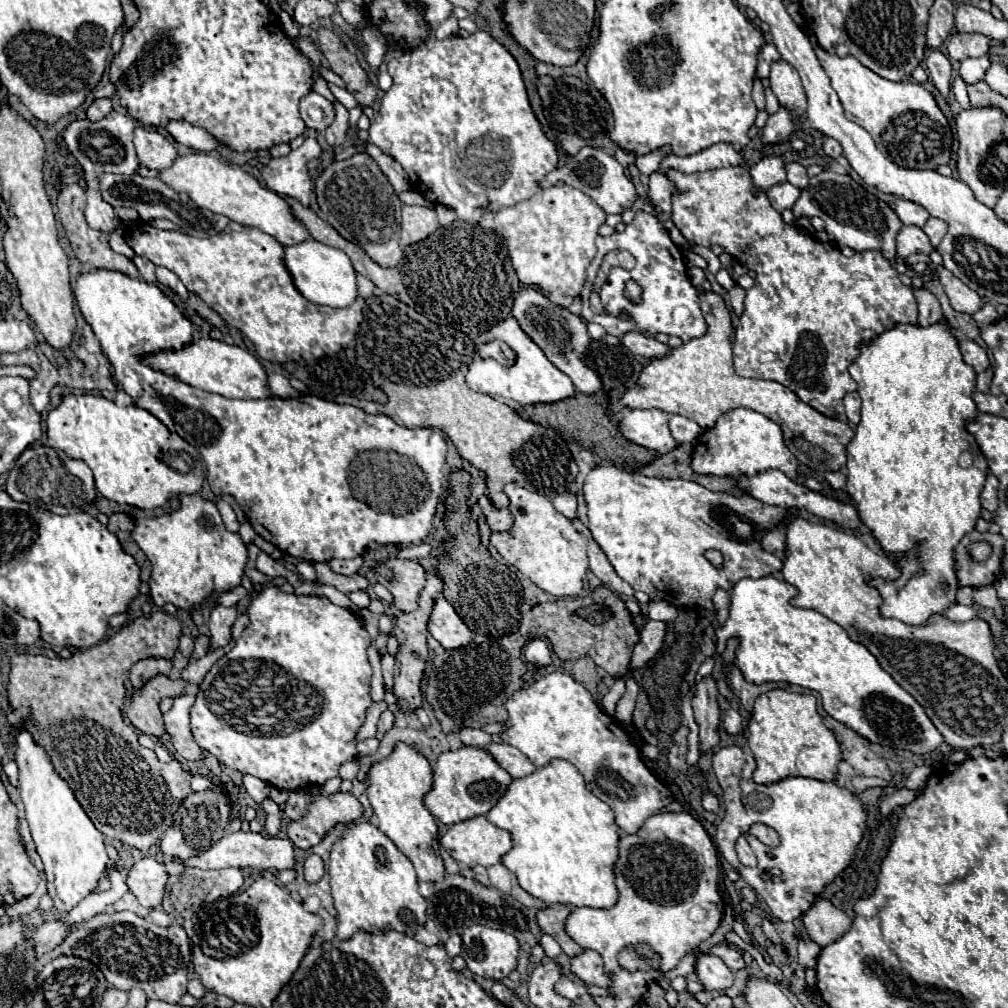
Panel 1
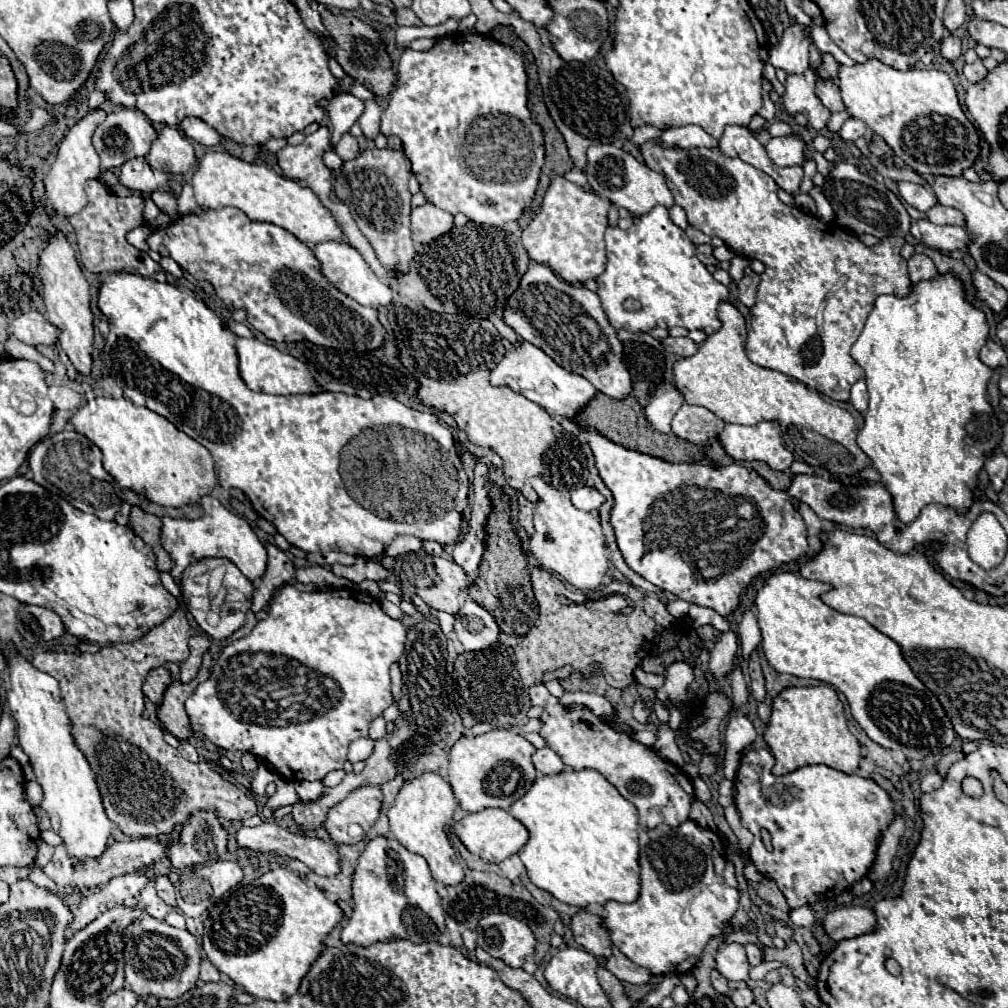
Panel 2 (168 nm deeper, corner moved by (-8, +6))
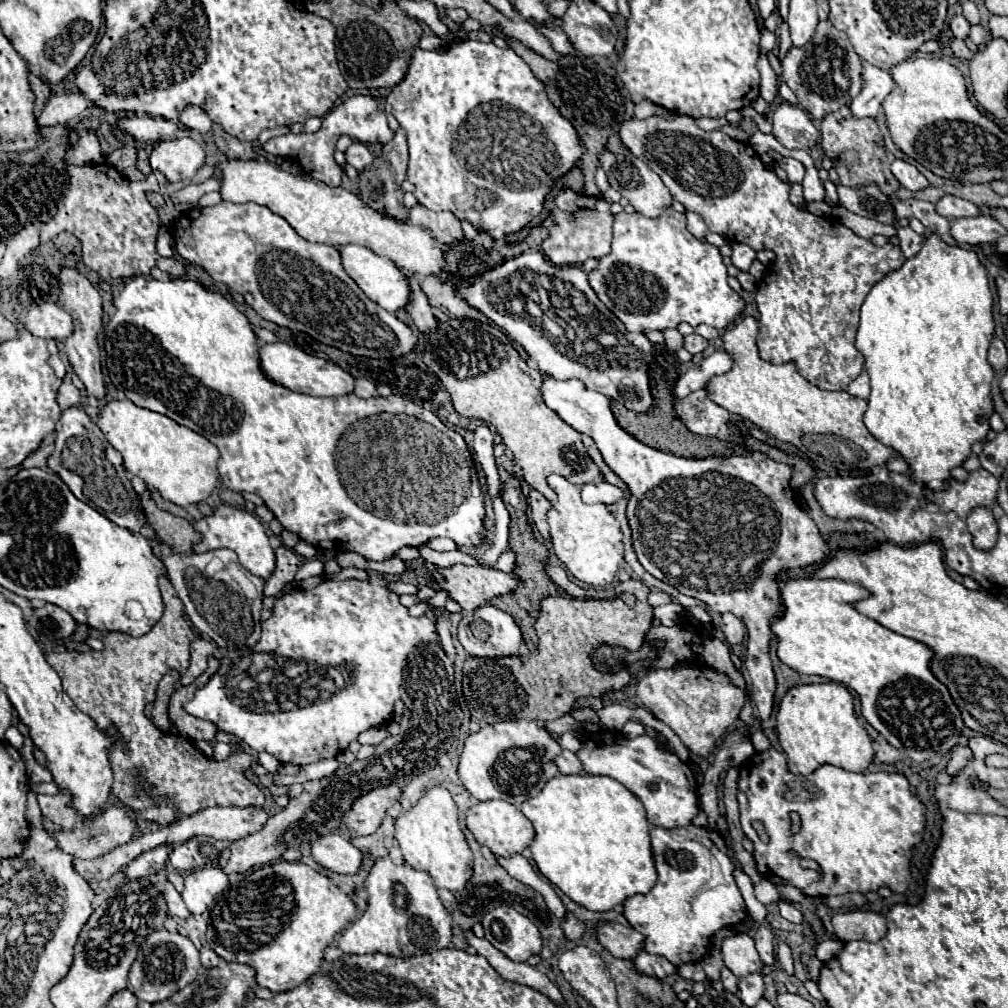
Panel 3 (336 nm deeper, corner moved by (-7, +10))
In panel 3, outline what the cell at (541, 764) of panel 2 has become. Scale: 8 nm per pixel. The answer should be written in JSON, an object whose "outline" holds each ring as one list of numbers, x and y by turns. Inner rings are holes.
{"outline":[[562,750,562,754,558,754,558,758,554,758,554,764,558,766,558,770,562,774,580,774,582,772,580,760,570,750]]}

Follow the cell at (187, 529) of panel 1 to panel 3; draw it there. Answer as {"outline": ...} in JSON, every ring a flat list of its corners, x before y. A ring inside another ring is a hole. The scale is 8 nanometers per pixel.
{"outline":[[218,506,214,508,214,512,202,520,196,522,194,526,200,534,202,534,202,542,192,546,192,552,208,552,208,550,216,550,216,548,230,548,238,554,240,564,252,572,254,576,260,576,264,580,268,580,268,576,274,570,274,550,270,548,268,536,264,532,264,526,258,522,258,518,246,510,234,508,234,506]]}

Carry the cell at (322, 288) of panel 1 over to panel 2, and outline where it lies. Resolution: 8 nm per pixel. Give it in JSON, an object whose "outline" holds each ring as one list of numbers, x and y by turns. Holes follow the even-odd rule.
{"outline":[[323,242,313,246,315,256,319,258,321,266,323,266,323,274,327,274,329,282,343,290,343,294,355,298,359,304,363,306,371,306,371,308,379,308,379,306,387,306,393,302,393,290,383,284,375,272,369,268,369,264,363,260,363,256,347,242]]}

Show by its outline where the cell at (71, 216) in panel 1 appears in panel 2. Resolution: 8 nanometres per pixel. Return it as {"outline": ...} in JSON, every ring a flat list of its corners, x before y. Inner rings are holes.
{"outline":[[87,180,85,182,87,192,87,206,69,218,75,234,77,234,77,246,81,252,81,262,89,272,101,274,101,272,129,272,139,276,153,276,155,274,155,262,149,258,147,252,137,250,127,242,127,232,143,224,143,204,145,200,141,196,117,196,113,194,105,184,99,180]]}

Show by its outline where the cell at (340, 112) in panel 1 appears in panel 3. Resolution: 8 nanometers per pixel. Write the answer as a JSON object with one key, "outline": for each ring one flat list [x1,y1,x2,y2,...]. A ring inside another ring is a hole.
{"outline":[[352,142,348,146,348,150,344,152,344,156,346,156,346,162,350,166,354,166,356,170,368,168,372,164,372,160,374,160,374,154,362,142]]}

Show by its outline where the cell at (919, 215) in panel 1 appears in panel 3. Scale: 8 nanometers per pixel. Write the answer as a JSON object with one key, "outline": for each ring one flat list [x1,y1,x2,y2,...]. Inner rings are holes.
{"outline":[[894,160,892,162,892,174,896,176,896,180,900,182,902,188,910,190,910,192,918,192,924,188,930,188,928,180,916,170,916,166,902,162,902,160]]}

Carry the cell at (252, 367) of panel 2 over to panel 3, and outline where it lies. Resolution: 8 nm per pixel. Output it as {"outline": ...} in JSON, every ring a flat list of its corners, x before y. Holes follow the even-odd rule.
{"outline":[[286,342,260,344,258,354,260,354,260,368,266,374,266,378,292,392,300,392,308,396,342,396,342,394,350,394,354,388,354,378,348,372,344,372,340,366,326,362,318,356,310,356]]}

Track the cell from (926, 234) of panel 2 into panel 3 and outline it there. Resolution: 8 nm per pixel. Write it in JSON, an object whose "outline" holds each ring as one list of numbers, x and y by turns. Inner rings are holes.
{"outline":[[974,216,974,218,958,218,950,226,950,234,958,244,984,244,996,242,998,236,1006,234,1006,230,992,216]]}

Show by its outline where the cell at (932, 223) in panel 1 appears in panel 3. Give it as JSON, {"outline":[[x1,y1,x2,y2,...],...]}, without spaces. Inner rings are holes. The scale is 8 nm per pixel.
{"outline":[[956,196,940,198,936,202,936,210,938,210,938,214,942,214,948,220,964,218,964,216,978,216,978,206,976,204,972,204,968,200,962,200,962,198,956,198]]}

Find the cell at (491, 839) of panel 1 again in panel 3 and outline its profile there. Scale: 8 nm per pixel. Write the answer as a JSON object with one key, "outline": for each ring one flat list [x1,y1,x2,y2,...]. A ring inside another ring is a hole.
{"outline":[[488,800,488,802,474,804,466,812,466,826,474,834,478,844,488,846,494,856,502,856,502,858,522,854,522,850,528,848,536,836,532,822,516,806,512,806,504,800]]}

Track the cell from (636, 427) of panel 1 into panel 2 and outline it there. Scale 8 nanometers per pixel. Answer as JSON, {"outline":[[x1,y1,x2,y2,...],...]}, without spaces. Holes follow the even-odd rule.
{"outline":[[669,388,663,394,651,398,651,402,645,408,645,414,647,414,647,420,655,426,655,430,669,434,671,420,681,406,683,406,683,394,677,388]]}

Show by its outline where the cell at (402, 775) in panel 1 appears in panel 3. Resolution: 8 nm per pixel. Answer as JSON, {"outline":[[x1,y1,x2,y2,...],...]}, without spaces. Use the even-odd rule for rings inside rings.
{"outline":[[444,786,426,790,410,810,396,818,394,828,402,856,410,866,426,870,434,878,436,888,446,888,450,892,464,888,464,884,472,876,472,852,458,826,458,808]]}

